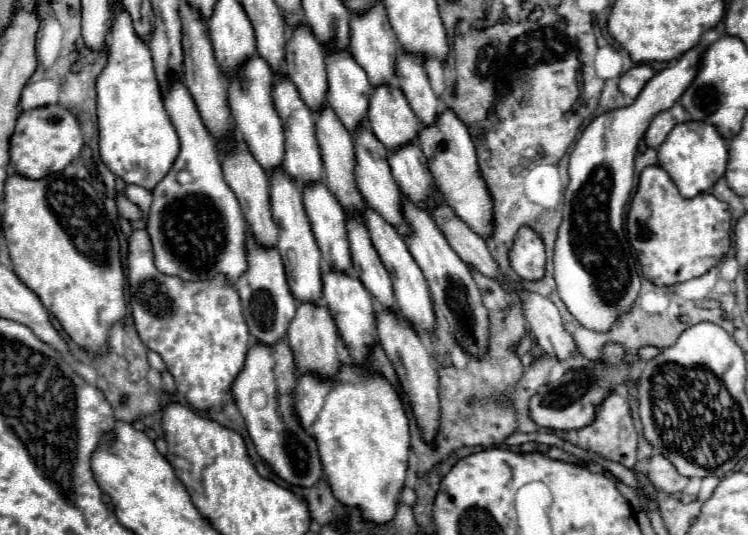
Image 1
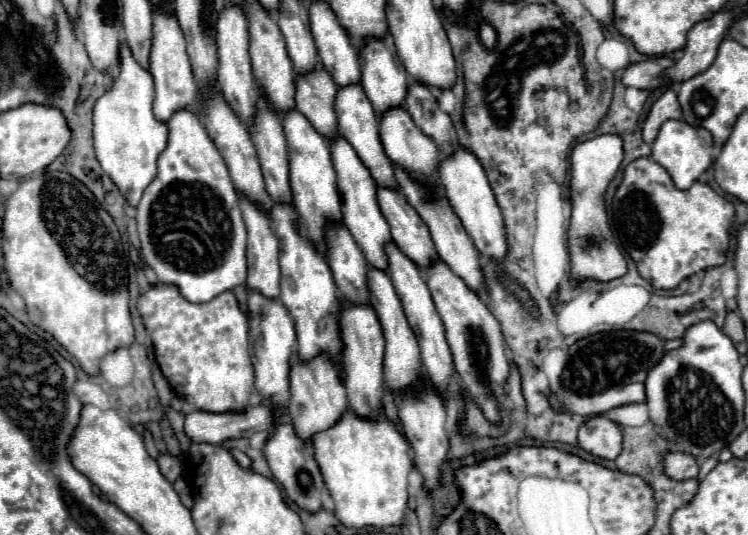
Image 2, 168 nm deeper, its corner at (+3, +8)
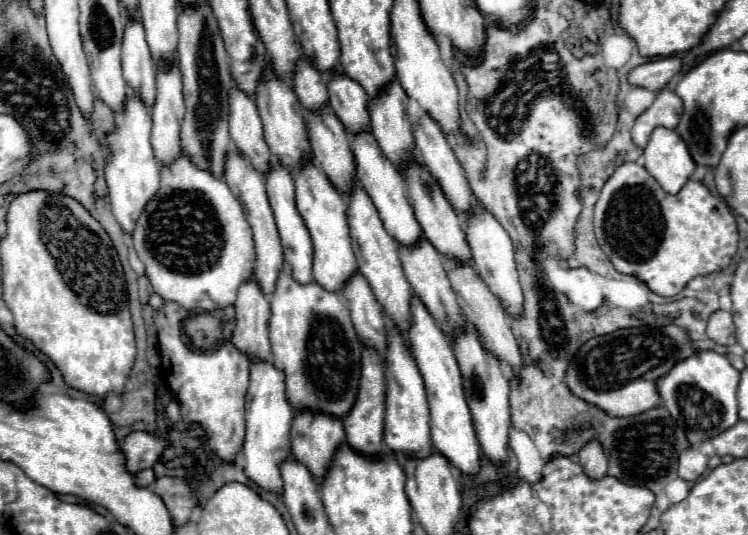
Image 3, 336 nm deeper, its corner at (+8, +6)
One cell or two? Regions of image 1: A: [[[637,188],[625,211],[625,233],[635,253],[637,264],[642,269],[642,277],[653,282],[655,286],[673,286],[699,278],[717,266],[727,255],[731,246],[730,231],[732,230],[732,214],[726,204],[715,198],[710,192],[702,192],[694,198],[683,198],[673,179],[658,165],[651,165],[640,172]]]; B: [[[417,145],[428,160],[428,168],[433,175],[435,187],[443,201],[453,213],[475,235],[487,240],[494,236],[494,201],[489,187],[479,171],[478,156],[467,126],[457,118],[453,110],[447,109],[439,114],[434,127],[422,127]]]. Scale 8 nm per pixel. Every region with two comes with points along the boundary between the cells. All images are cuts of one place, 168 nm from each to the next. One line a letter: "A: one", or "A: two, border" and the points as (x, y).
A: one
B: one

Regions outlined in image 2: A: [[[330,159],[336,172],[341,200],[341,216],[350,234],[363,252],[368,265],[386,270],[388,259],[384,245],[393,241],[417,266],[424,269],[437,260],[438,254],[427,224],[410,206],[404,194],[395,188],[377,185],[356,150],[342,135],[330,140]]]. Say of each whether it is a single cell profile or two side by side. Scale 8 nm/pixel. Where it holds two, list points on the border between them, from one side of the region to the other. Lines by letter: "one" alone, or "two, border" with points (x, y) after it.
A: two, border (376, 184), (377, 205), (387, 221), (391, 240)

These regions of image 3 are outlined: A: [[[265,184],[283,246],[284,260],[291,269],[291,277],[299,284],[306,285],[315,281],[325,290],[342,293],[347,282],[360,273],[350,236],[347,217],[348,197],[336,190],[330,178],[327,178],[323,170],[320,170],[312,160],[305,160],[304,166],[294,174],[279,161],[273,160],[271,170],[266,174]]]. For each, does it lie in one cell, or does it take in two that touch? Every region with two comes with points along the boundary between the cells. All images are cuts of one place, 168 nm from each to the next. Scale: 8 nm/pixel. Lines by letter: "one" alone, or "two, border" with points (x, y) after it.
A: two, border (293, 174), (296, 209), (302, 217), (312, 242), (311, 275), (314, 280)

